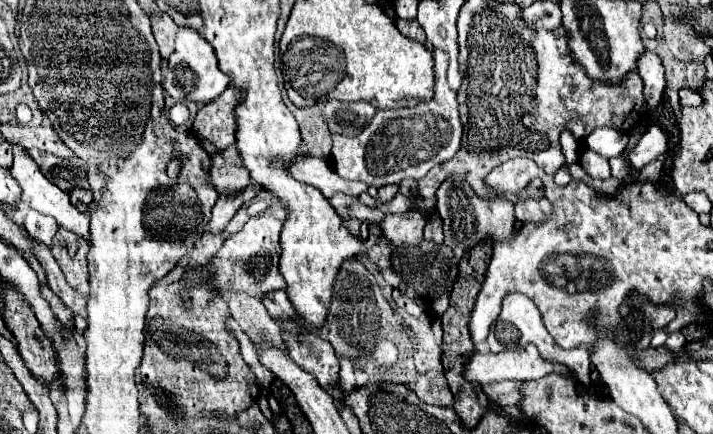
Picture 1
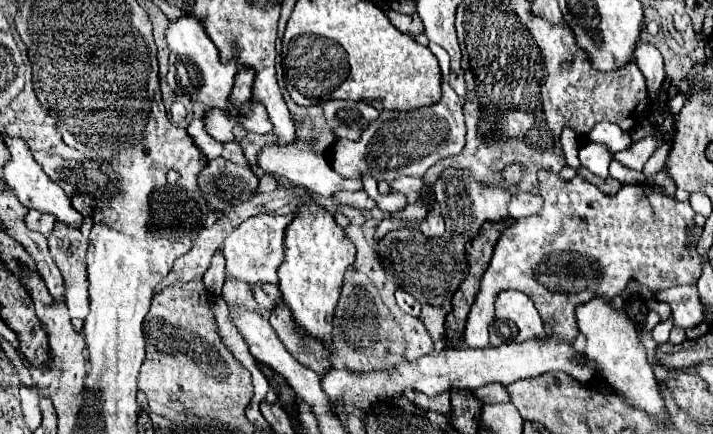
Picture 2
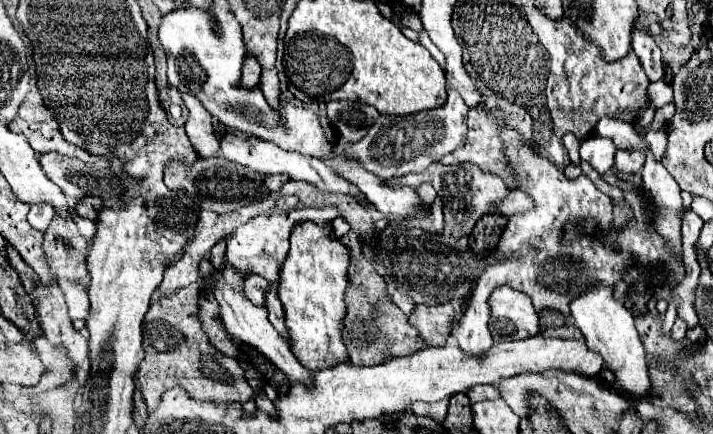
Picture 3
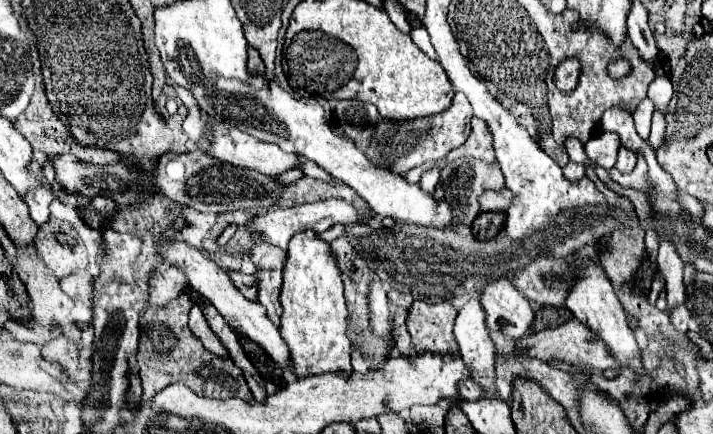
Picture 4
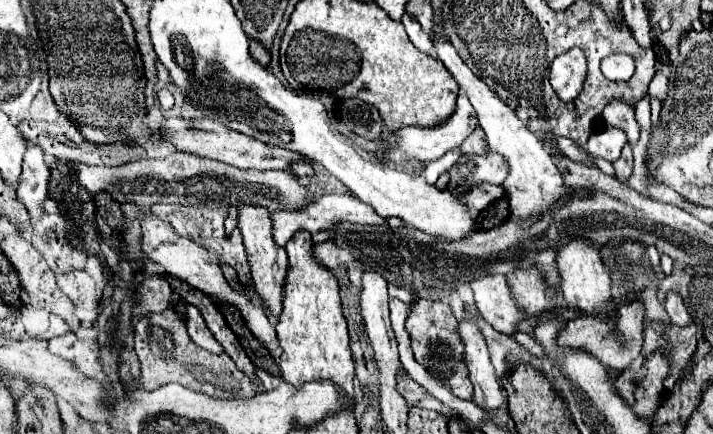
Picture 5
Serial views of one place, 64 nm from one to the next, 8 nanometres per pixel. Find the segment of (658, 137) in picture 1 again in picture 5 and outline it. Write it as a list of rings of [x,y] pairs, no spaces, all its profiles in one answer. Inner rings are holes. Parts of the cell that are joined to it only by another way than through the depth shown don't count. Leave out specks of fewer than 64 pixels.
[[[626,144],[626,146],[622,148],[622,156],[614,162],[618,180],[626,180],[626,178],[632,174],[632,162],[634,162],[634,158],[632,158],[632,148]]]

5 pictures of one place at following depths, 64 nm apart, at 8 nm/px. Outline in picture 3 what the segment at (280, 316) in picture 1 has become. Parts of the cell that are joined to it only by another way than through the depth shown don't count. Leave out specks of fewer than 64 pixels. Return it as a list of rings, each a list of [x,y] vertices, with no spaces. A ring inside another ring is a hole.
[[[250,276],[244,282],[244,294],[246,298],[256,304],[256,306],[264,306],[264,292],[268,292],[268,280],[260,278],[260,276]]]

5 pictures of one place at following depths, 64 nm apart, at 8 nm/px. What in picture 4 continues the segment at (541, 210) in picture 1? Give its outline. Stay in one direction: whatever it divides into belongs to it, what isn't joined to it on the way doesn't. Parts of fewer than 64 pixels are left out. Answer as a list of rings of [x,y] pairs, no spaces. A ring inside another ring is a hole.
[[[502,190],[502,192],[486,192],[484,196],[480,196],[480,206],[484,212],[508,212],[508,208],[512,206],[512,192]]]

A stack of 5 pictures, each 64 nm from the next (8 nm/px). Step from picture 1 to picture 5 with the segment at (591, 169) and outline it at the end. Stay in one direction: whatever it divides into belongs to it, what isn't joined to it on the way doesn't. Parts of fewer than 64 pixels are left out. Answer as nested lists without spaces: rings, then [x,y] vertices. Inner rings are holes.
[[[608,128],[604,134],[596,134],[588,140],[586,152],[596,158],[604,158],[608,162],[616,162],[624,142],[626,142],[626,134],[622,130]]]

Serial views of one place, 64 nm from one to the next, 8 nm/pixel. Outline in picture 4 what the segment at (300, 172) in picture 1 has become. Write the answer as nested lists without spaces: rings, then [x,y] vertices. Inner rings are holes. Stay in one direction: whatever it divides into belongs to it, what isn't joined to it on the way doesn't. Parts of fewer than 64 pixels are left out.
[[[220,122],[220,124],[214,124],[212,126],[212,132],[214,132],[214,146],[208,146],[206,140],[200,142],[200,148],[204,152],[208,152],[210,156],[216,156],[218,160],[224,160],[232,166],[238,166],[238,168],[250,168],[250,170],[256,170],[256,172],[262,172],[266,176],[278,176],[286,170],[292,170],[292,168],[298,168],[304,172],[304,176],[310,176],[310,178],[316,178],[316,180],[322,180],[322,182],[332,182],[336,184],[336,180],[332,180],[332,176],[328,176],[328,172],[324,172],[324,168],[320,168],[318,164],[314,164],[312,160],[306,160],[304,156],[296,156],[296,154],[288,154],[288,152],[282,152],[276,144],[270,144],[270,142],[262,142],[262,140],[256,140],[254,136],[248,136],[246,132],[230,126],[228,122]]]

